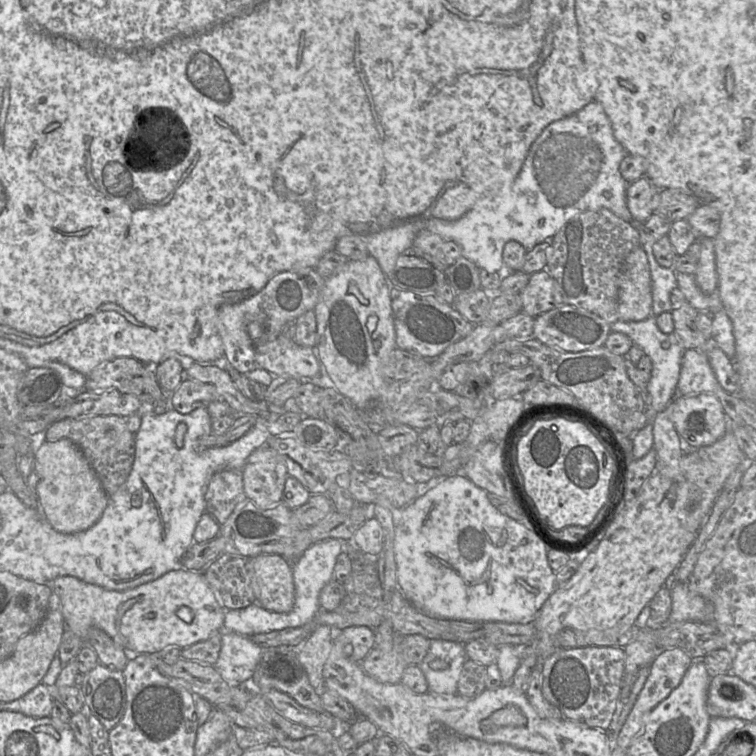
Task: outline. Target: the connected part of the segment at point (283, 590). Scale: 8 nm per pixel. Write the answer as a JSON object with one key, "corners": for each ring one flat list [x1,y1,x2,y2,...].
{"corners":[[277,554,258,555,250,560,256,603,272,612,290,612,295,600,292,563]]}

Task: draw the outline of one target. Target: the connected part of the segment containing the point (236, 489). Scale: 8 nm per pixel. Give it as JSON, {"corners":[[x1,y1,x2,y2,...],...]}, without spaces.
{"corners":[[223,470,209,480,204,494,206,511,223,525,236,506,249,500,243,489,242,470]]}

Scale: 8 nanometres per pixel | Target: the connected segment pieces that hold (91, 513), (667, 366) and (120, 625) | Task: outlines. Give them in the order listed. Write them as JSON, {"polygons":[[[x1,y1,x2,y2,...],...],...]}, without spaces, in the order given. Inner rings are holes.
{"polygons":[[[68,439,43,441,34,454,34,470,38,475,36,496,54,530,63,534,83,532,101,518,109,496,75,443]],[[654,315,637,322,618,319,611,324,611,332,620,332,627,335,633,344,641,348,644,355,647,355,652,361,651,377,646,383,645,415,648,423,653,425,656,414,665,410,668,404,675,399,682,357,685,351,683,342,675,332,670,334,661,332,656,324,656,317]],[[178,568,172,571,169,571,168,573,164,574,160,578,153,580,151,582,145,583,143,585,140,585,138,587,124,590,124,591,117,591,117,590,107,590,100,586,93,585,86,583,76,577,72,576,61,576,53,580,51,583,51,588,54,593,56,593,60,600,62,605,62,614,65,622,66,629,71,630,74,634,76,634,78,637,80,637,82,640,86,643,86,638,88,635,88,631,92,627,96,627,99,629,102,629,105,631,112,639,113,641,119,645,123,649,128,649,133,652,139,653,139,654,149,654,149,655,161,655,170,648,187,648,190,647,198,642,202,642,205,640,208,640,212,634,215,632,222,632,224,618,226,610,219,604,217,601,213,591,211,590,210,586,208,585,205,577,202,574,202,571,191,571,188,569,182,569]]]}

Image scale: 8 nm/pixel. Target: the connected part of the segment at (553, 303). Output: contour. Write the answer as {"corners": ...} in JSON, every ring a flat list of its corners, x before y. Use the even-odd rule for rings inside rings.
{"corners":[[545,269,530,275,526,287,520,292,520,297,521,311,534,318,564,305,556,281]]}

